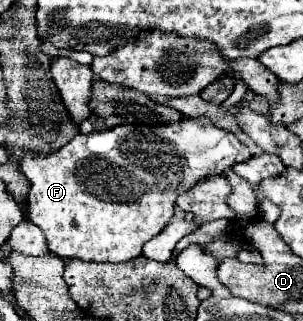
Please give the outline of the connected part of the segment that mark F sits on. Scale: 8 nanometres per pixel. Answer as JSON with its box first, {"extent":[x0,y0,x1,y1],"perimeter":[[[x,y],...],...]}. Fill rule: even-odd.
{"extent":[20,116,250,262],"perimeter":[[[200,116],[200,118],[182,118],[178,122],[170,122],[168,126],[162,124],[162,126],[152,126],[143,123],[136,124],[124,124],[124,126],[116,126],[116,128],[108,128],[108,130],[102,130],[102,132],[90,132],[90,134],[78,134],[74,140],[70,140],[66,146],[62,146],[58,152],[54,154],[24,154],[22,156],[22,162],[20,162],[20,170],[28,176],[32,188],[30,188],[30,194],[28,194],[28,220],[32,224],[36,224],[46,240],[48,240],[48,246],[50,246],[50,252],[54,252],[56,256],[60,258],[80,258],[80,260],[90,260],[90,262],[126,262],[126,260],[132,260],[136,256],[142,254],[142,246],[152,240],[156,234],[160,234],[164,230],[164,226],[172,220],[174,216],[174,202],[180,194],[188,192],[192,186],[196,186],[198,182],[210,178],[210,176],[220,176],[224,174],[228,168],[232,168],[234,164],[238,162],[246,162],[250,158],[250,150],[234,136],[230,134],[228,130],[222,130],[218,126],[214,126],[208,118]]]}

